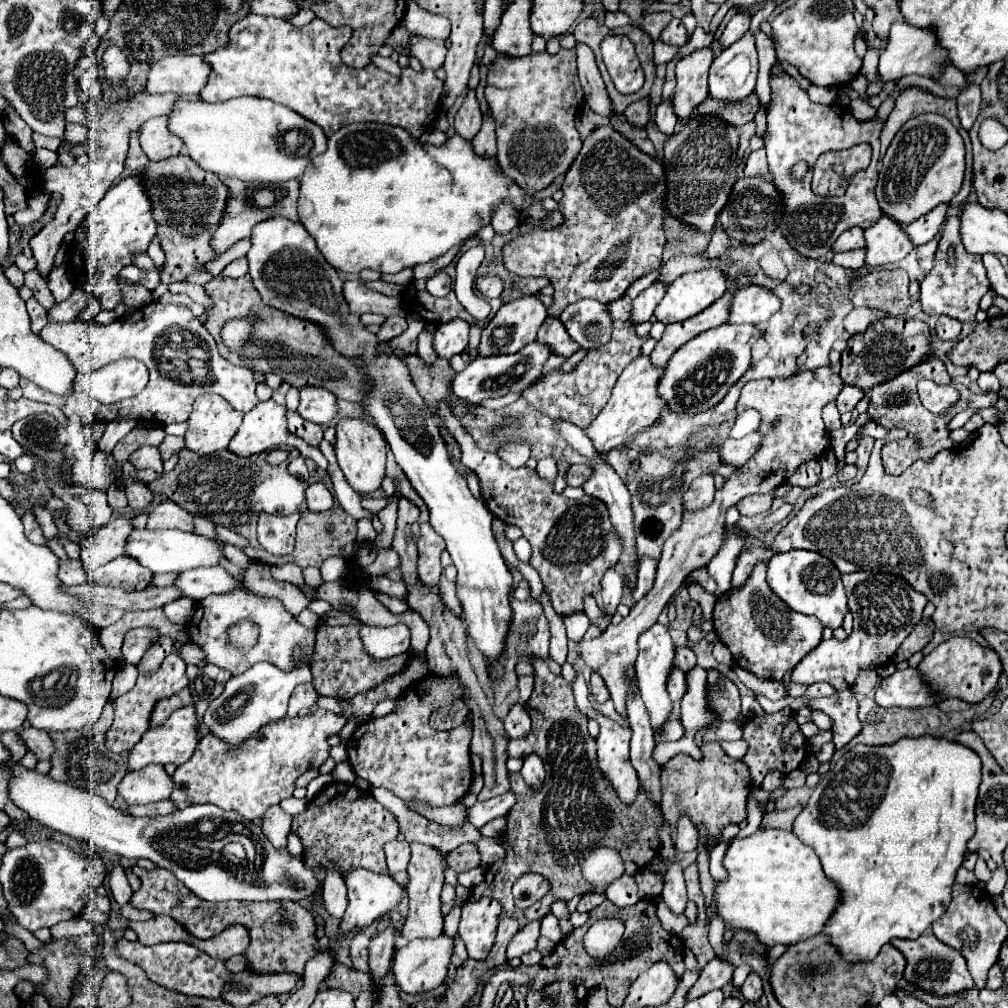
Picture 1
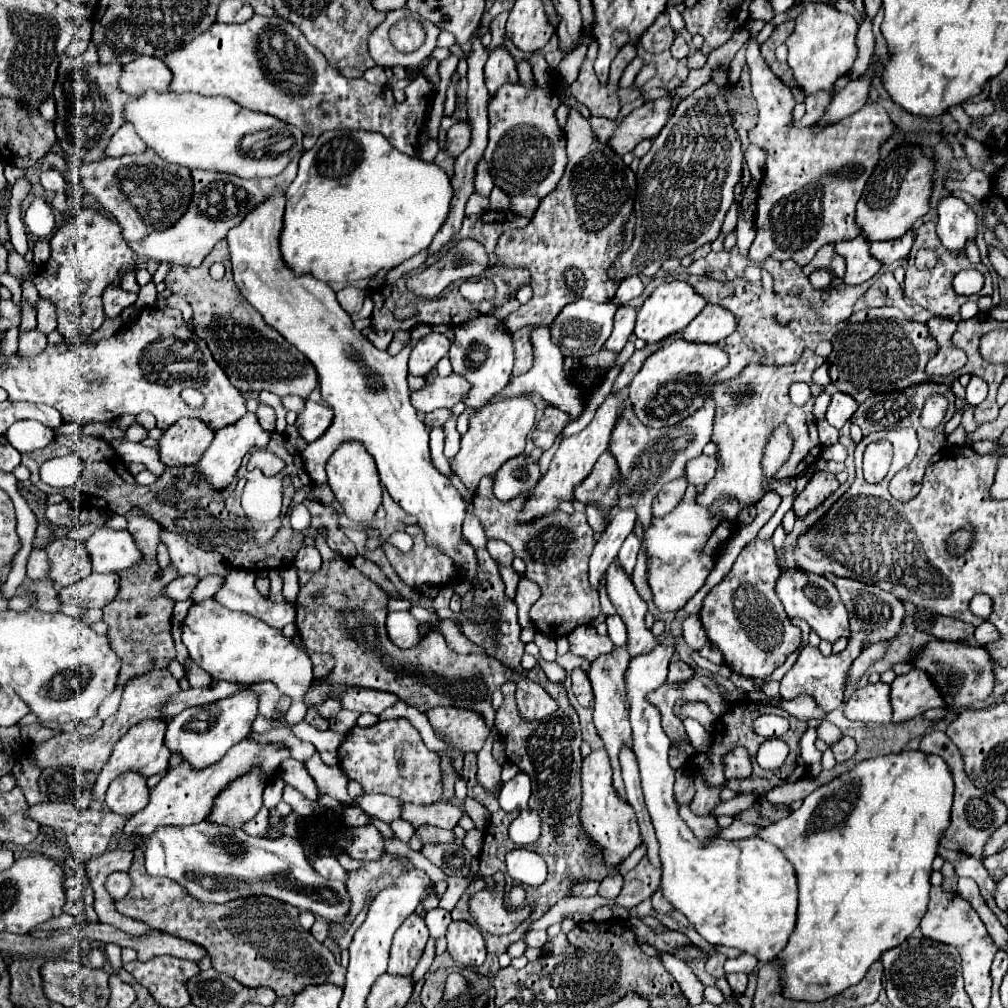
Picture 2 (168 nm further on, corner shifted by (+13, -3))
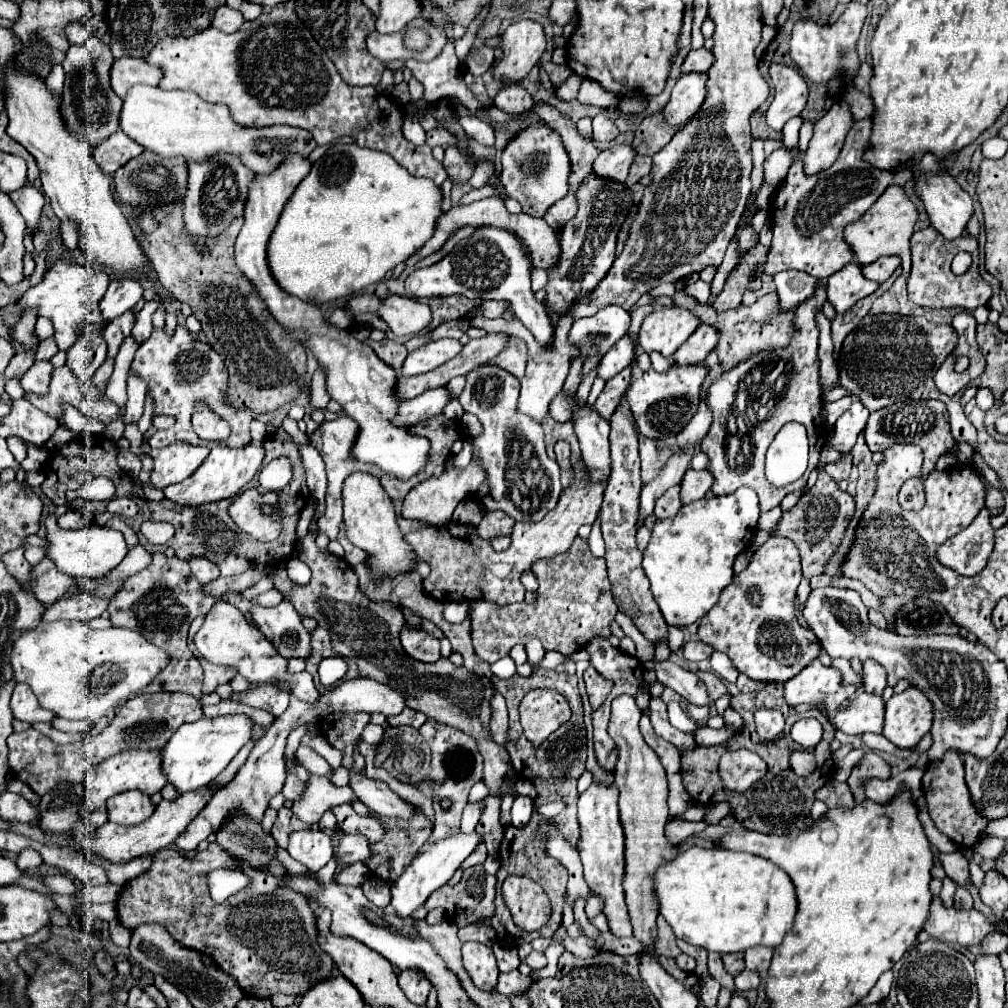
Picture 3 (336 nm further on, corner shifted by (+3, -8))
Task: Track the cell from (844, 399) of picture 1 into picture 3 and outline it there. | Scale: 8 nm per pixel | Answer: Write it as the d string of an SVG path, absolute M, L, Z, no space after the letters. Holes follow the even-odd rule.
M855 399L851 409L845 411L835 425L835 435L831 437L827 449L837 449L837 451L851 451L855 445L857 435L863 431L865 423L867 423L869 411L865 411L865 407L861 407L861 401Z

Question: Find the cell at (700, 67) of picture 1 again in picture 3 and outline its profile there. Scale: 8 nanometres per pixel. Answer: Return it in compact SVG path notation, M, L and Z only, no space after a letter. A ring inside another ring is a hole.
M615 143L601 151L601 155L593 163L593 171L601 177L609 177L623 183L629 175L629 167L635 157L637 151L633 151L631 143Z

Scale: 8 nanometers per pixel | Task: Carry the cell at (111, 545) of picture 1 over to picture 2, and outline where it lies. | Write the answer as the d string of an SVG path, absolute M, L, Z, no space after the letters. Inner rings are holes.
M59 538L45 546L49 558L49 574L47 578L55 586L75 584L91 574L91 564L87 562L87 552L75 540Z

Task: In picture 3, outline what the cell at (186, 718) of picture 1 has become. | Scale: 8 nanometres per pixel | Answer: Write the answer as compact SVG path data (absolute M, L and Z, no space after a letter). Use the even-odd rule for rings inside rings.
M133 749L133 751L117 753L97 767L95 779L91 781L91 785L85 787L85 797L83 797L83 805L81 805L81 821L101 827L107 821L105 803L109 797L123 793L123 791L131 791L131 789L139 789L147 795L153 795L153 793L161 791L165 787L165 783L167 783L167 779L165 779L165 773L161 771L161 751Z

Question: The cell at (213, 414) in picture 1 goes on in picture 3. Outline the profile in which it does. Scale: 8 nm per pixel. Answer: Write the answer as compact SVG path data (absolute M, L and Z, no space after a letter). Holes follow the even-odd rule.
M173 441L171 445L161 449L151 449L149 455L153 457L155 467L149 483L157 489L163 489L187 479L207 459L209 451L209 447L189 445L181 441Z

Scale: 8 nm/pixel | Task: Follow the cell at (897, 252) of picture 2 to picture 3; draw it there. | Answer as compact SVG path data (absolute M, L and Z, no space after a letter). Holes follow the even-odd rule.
M887 255L887 257L881 257L881 259L877 259L877 263L869 263L869 265L865 265L865 269L863 269L863 275L867 277L867 279L873 279L873 281L877 281L877 283L883 283L883 281L887 281L891 275L893 275L893 271L897 269L901 265L901 259L897 259L897 255Z

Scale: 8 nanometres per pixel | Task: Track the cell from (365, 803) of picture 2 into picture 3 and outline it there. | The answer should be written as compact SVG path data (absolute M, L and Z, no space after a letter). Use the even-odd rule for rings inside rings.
M311 775L305 795L301 799L297 799L291 809L299 821L313 827L319 823L321 815L327 809L341 805L341 803L353 803L353 801L357 801L357 795L349 785L337 787L327 777Z

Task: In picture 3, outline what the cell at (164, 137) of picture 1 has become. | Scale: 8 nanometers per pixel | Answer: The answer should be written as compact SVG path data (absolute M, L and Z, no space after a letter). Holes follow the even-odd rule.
M117 131L107 141L95 147L93 159L97 161L103 173L111 175L119 167L123 167L129 159L141 155L141 151L145 151L145 147L141 147L139 143L133 143L133 139L129 139L129 135L125 135L123 131Z

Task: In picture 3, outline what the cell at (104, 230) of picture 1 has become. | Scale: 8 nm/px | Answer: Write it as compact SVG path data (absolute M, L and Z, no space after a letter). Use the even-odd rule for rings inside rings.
M57 259L47 269L43 281L29 291L25 291L21 305L23 309L37 305L39 315L49 317L55 327L55 339L61 351L67 351L77 341L77 331L85 327L85 323L97 323L101 315L97 315L99 301L103 299L107 287L109 287L109 275L93 265L79 265L71 259Z

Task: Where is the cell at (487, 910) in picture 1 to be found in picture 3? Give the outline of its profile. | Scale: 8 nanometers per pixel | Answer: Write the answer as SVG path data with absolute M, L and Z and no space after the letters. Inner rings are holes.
M469 941L463 943L461 953L463 953L463 967L469 973L473 985L483 991L493 991L499 977L493 949L483 943Z

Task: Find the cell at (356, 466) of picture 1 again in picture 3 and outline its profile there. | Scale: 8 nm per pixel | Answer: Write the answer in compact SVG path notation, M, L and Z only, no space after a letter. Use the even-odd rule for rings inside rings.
M351 473L343 483L343 505L345 505L345 529L347 537L353 545L365 549L369 553L369 565L373 575L397 575L403 571L411 571L417 561L411 547L405 543L399 525L393 501L387 491L381 487L381 481L371 473Z

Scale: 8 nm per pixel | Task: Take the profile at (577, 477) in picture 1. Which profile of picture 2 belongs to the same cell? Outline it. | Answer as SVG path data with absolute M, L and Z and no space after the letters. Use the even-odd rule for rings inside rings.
M609 450L599 456L587 482L575 488L575 498L585 506L597 506L609 518L619 500L619 466Z

